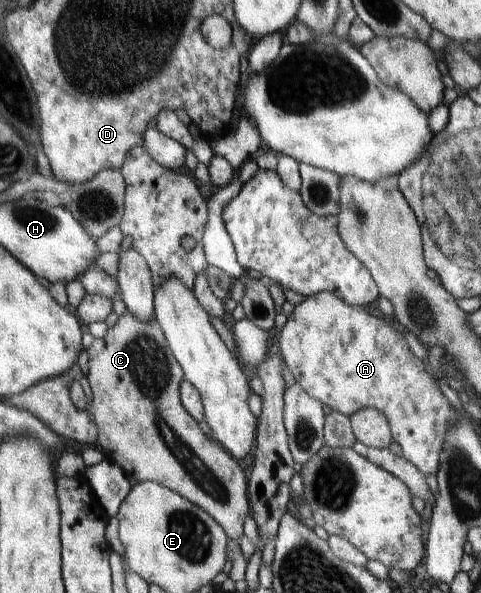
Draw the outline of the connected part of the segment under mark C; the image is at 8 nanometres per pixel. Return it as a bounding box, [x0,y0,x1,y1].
[70,311,251,541]

